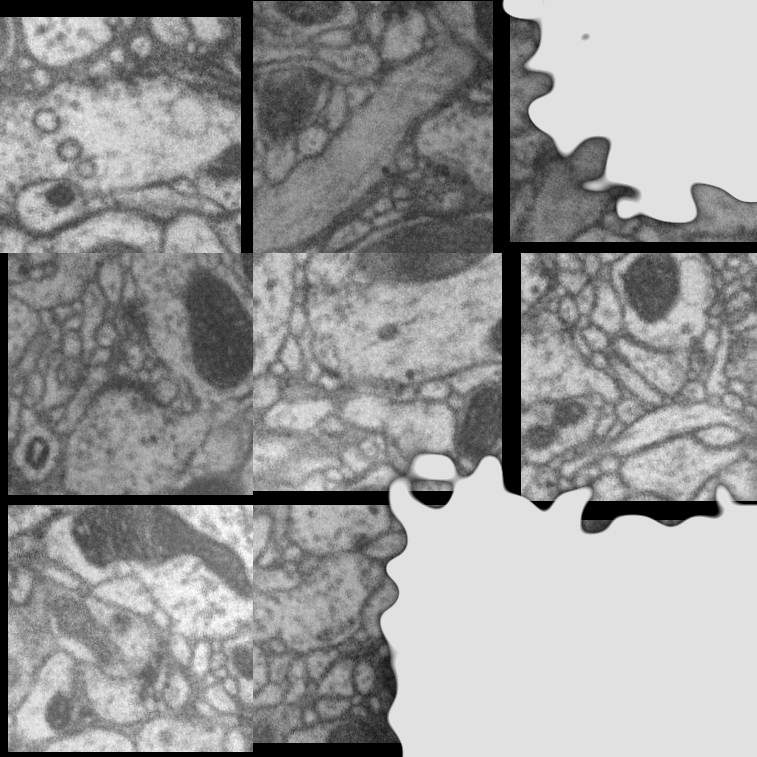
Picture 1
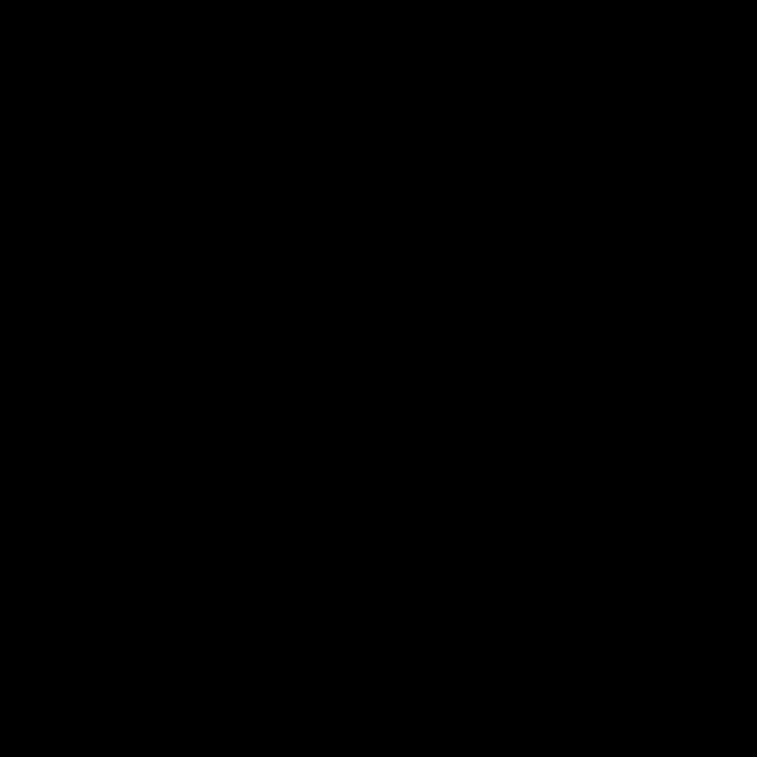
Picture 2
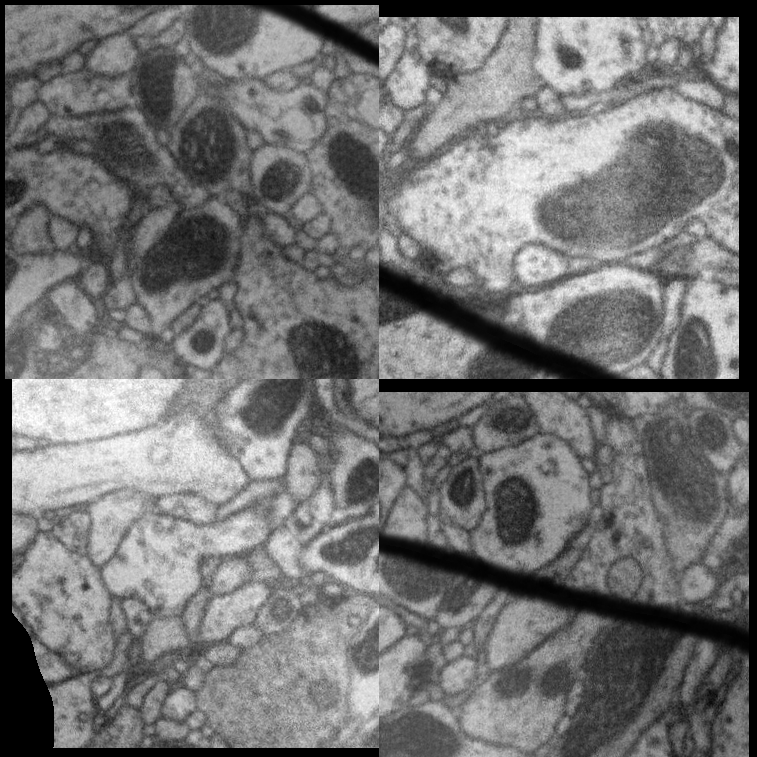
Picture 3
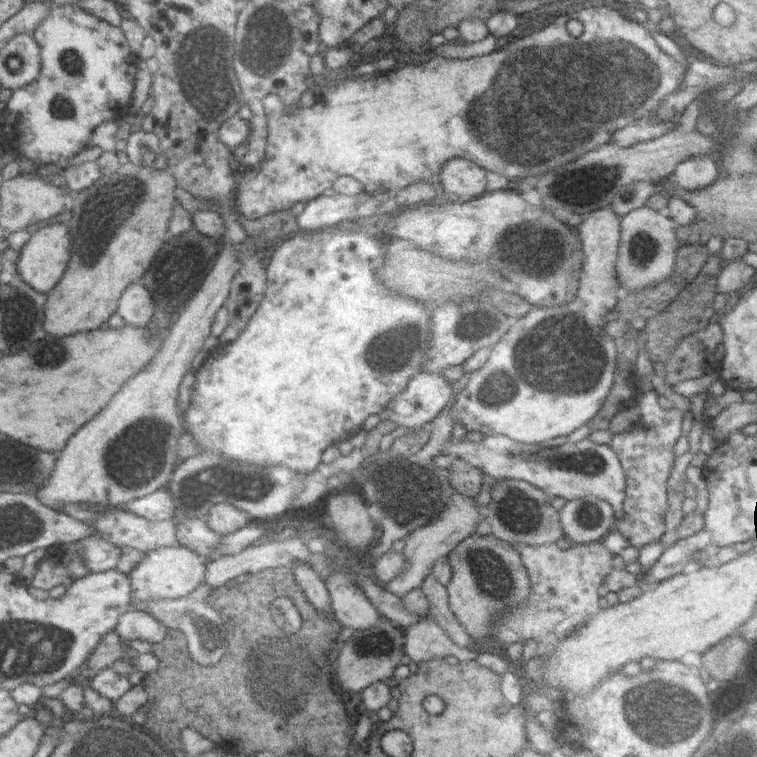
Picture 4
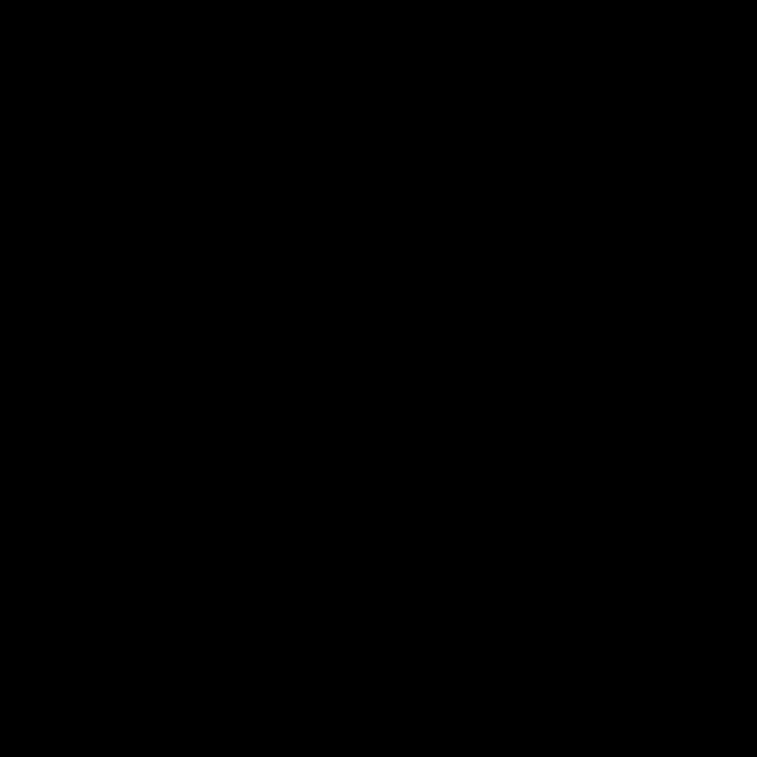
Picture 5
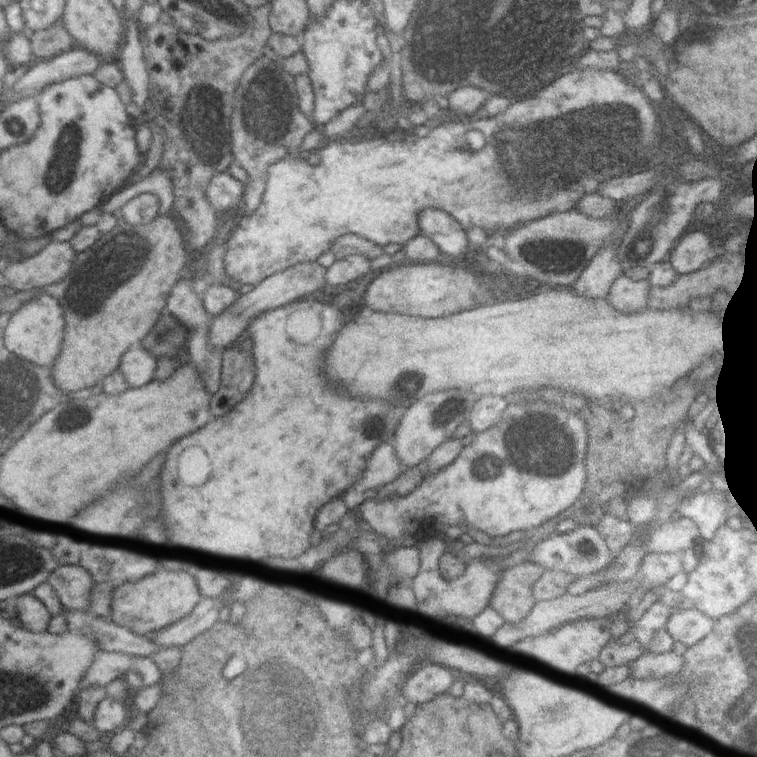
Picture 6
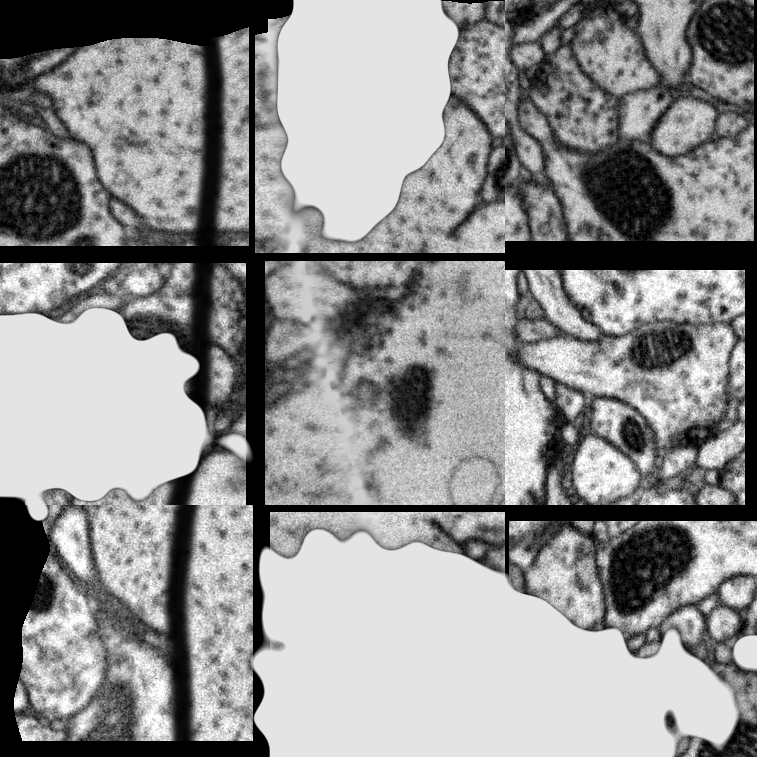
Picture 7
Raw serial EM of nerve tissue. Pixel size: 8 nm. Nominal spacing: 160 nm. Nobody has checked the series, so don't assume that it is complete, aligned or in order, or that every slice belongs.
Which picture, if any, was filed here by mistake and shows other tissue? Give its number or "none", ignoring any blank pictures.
7

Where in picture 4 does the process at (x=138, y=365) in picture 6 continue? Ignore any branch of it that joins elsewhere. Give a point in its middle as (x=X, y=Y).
(x=138, y=307)

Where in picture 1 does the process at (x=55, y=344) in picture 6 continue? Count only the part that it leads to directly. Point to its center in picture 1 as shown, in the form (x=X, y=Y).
(x=678, y=470)

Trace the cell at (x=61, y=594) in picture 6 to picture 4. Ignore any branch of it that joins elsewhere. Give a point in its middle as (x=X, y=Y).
(x=99, y=556)

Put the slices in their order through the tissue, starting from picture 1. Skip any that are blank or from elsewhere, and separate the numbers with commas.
1, 3, 4, 6

